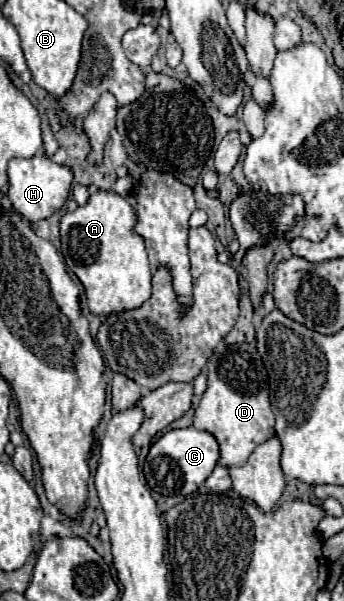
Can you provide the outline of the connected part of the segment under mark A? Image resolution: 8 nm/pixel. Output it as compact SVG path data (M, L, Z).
M95 190L85 206L61 216L65 264L85 286L89 310L97 316L139 308L151 296L151 266L143 236L135 234L137 212L113 190Z

